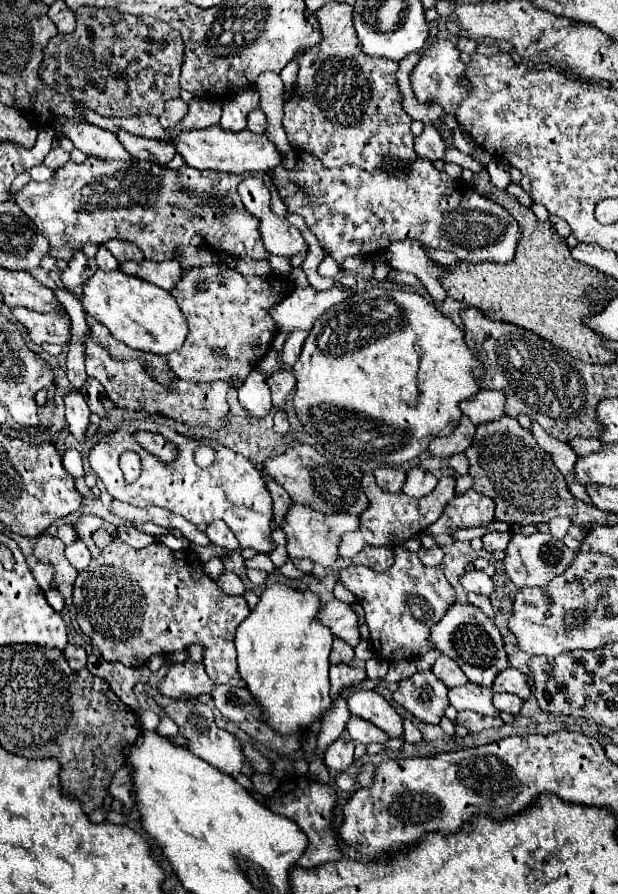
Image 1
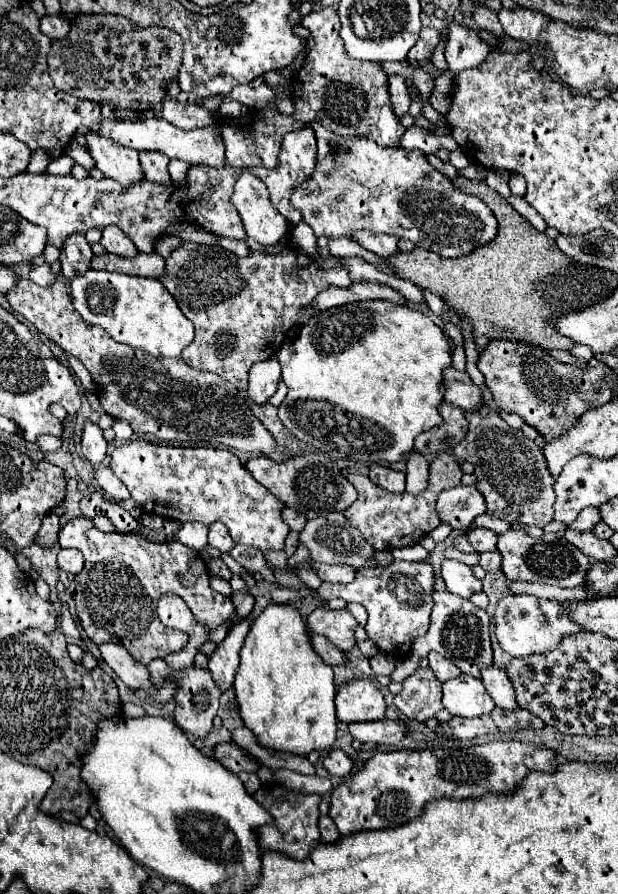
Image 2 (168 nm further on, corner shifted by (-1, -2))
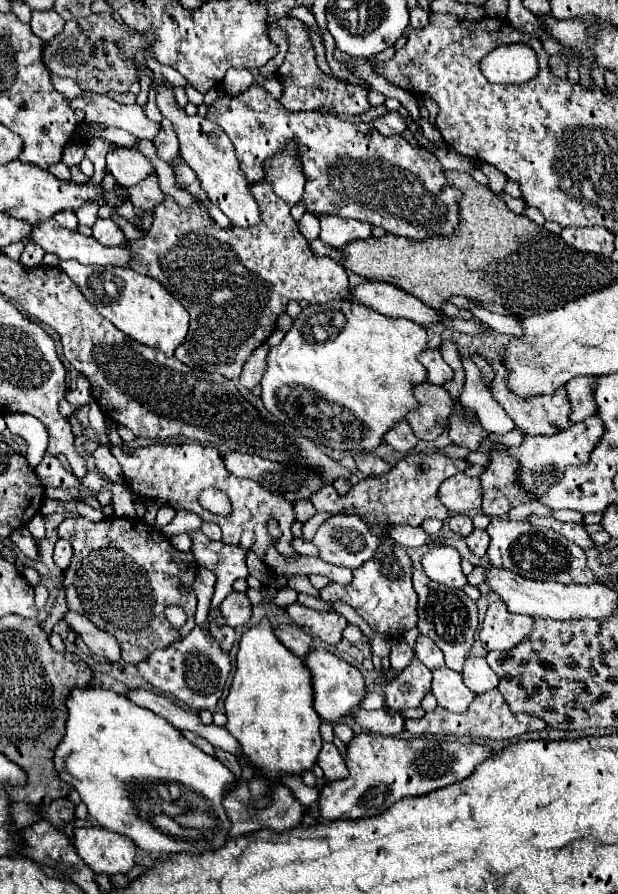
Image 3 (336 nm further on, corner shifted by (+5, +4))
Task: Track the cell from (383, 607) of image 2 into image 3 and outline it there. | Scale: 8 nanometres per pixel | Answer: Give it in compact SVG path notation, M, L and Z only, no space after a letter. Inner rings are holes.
M385 539L375 555L353 571L351 585L329 583L325 589L321 589L321 599L327 603L343 601L351 605L371 625L373 631L385 633L393 639L401 637L407 629L417 625L417 597L411 585L411 567L413 565L407 551Z

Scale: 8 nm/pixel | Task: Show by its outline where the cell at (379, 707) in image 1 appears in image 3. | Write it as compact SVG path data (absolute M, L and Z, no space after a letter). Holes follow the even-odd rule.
M315 647L311 649L303 663L307 665L309 673L311 673L311 683L313 683L313 707L317 711L317 715L323 719L323 721L329 721L329 723L337 723L343 715L347 715L349 711L353 711L361 699L365 697L367 693L367 687L365 687L365 677L359 669L355 669L353 665L349 665L347 661L335 657L333 653L329 653L327 649L323 647Z

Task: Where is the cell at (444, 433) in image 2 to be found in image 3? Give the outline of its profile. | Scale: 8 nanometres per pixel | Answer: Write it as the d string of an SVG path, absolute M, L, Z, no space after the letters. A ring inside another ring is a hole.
M421 383L413 387L413 395L419 403L417 409L407 413L407 421L413 425L415 435L423 441L435 441L445 425L447 425L447 417L453 413L453 401L451 395L439 387L439 385L431 385L431 383Z

